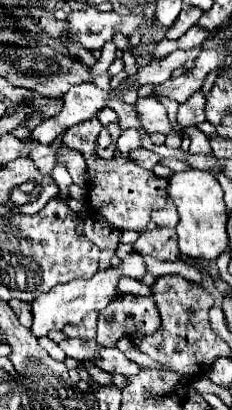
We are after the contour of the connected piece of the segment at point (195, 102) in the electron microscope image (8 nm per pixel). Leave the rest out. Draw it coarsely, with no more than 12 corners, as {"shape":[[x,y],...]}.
{"shape":[[195,91],[179,105],[177,123],[191,127],[205,121],[205,95]]}

